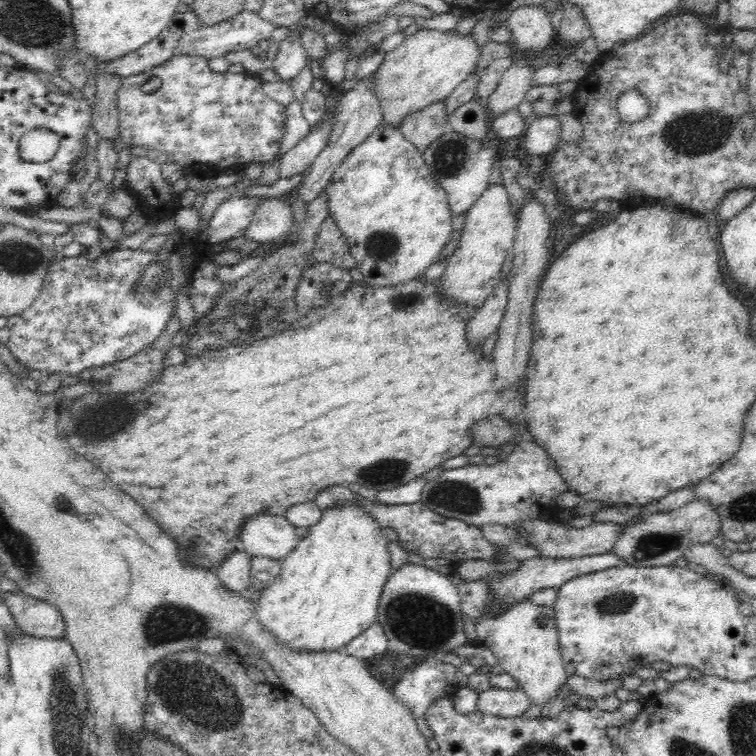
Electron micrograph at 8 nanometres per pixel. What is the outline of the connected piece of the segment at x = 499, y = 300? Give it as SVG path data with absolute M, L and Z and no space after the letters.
M501 278L496 284L492 294L482 303L476 316L468 322L468 342L472 346L482 344L484 338L488 338L492 332L498 330L508 300L508 278Z

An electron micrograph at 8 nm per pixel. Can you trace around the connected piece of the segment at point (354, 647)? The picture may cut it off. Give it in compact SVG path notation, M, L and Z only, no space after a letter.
M377 620L371 627L368 627L358 636L355 636L355 638L345 646L344 652L362 661L374 660L388 653L387 647L386 633Z

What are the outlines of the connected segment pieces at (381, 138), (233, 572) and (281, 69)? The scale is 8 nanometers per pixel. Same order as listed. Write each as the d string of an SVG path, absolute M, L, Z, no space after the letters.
M382 123L364 142L351 149L342 164L334 170L325 188L328 193L328 215L340 227L356 261L356 268L370 286L391 287L420 277L450 240L453 228L448 195L432 177L422 156L423 153L402 135L399 127Z
M244 550L231 552L227 559L217 568L216 576L228 587L228 590L245 594L251 585L250 559L252 555Z
M294 34L280 42L278 53L269 62L269 67L278 73L280 80L290 82L306 66L306 62L309 62L309 54L302 47L299 36Z

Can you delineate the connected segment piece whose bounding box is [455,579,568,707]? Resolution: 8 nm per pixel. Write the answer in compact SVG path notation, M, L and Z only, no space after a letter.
M462 579L455 585L460 595L461 611L475 622L476 643L496 655L497 664L518 681L518 688L528 695L532 704L543 707L550 699L557 697L560 686L566 682L568 672L558 643L554 607L538 607L530 599L525 598L504 609L494 618L494 615L488 613L492 595L484 579L470 582Z

